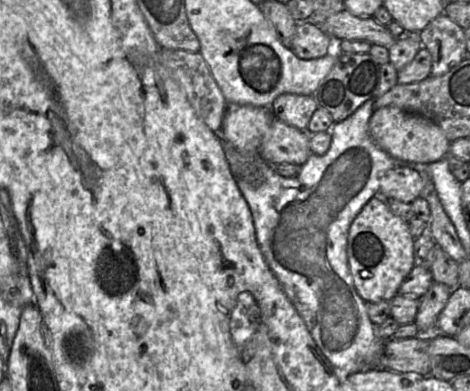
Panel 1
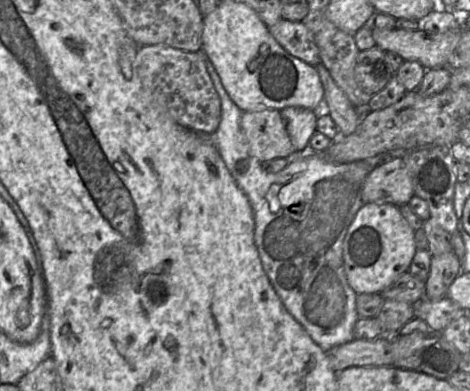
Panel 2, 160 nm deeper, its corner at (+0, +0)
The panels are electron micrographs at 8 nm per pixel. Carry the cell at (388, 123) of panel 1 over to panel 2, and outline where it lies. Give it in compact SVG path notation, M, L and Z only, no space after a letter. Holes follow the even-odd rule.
M318 63L315 67L324 88L324 99L321 110L314 111L329 114L338 126L340 136L352 134L363 118L356 112L353 104L335 83L325 66Z

